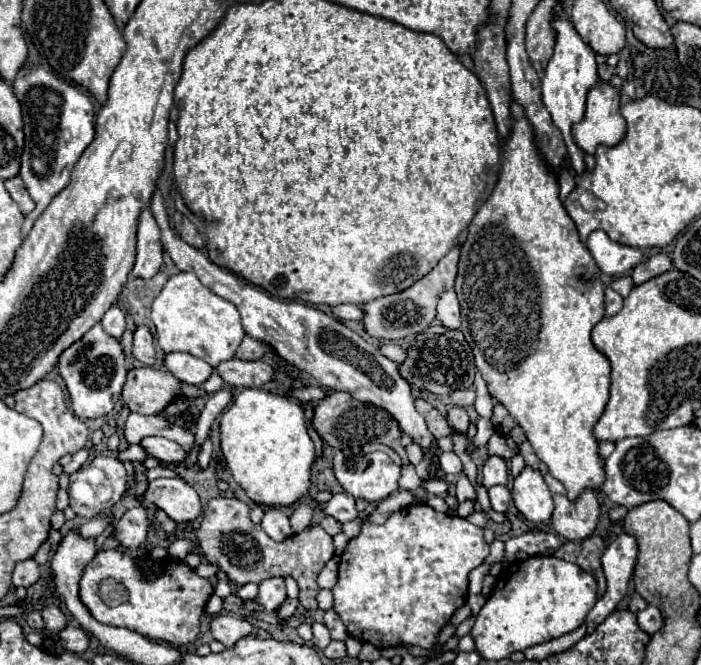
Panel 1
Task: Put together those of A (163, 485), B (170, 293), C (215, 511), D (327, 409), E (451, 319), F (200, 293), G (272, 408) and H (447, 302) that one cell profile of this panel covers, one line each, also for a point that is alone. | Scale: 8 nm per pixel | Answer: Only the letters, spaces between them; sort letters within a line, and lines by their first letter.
A
B F
C
D
E H
G

